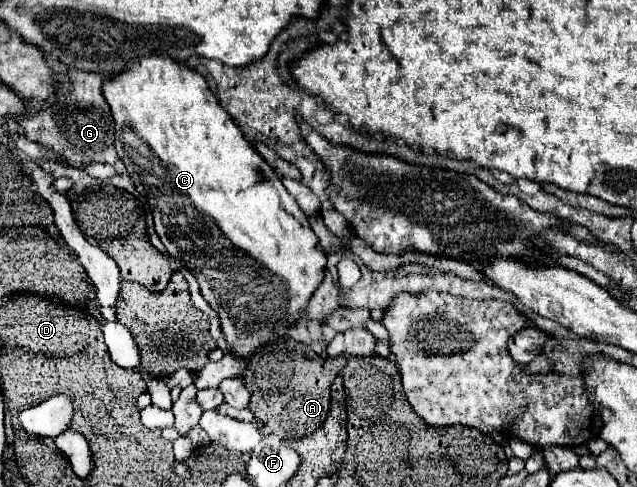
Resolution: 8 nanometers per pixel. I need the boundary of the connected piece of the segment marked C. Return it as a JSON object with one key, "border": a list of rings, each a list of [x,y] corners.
{"border":[[[143,56],[143,60],[137,60],[135,64],[129,64],[127,68],[123,68],[123,72],[115,74],[113,78],[107,78],[101,92],[111,108],[111,116],[115,122],[115,150],[117,150],[119,158],[123,160],[127,174],[131,176],[137,192],[149,200],[149,206],[153,210],[155,230],[165,244],[169,258],[175,262],[181,262],[185,268],[189,268],[193,272],[193,276],[199,280],[201,294],[217,310],[217,314],[221,318],[223,334],[225,334],[225,340],[227,340],[231,352],[235,356],[247,360],[255,352],[257,346],[265,344],[269,338],[279,336],[285,332],[285,328],[293,326],[293,322],[303,314],[315,288],[321,284],[323,270],[325,270],[325,250],[319,244],[317,234],[313,232],[305,212],[295,204],[295,200],[289,196],[289,192],[281,184],[281,178],[275,174],[275,170],[245,140],[243,132],[237,128],[237,124],[231,120],[231,116],[221,108],[219,100],[209,90],[207,80],[199,72],[191,70],[187,64],[177,62],[177,60],[167,60],[167,56]]]}

